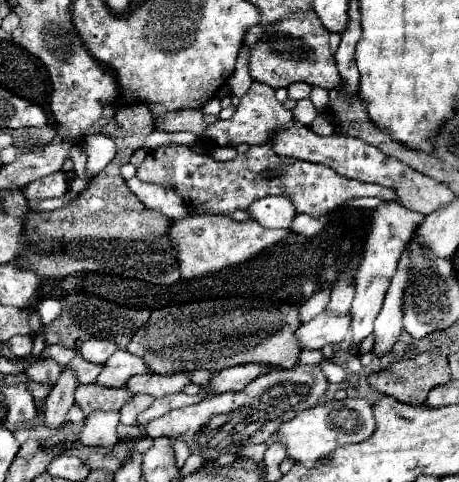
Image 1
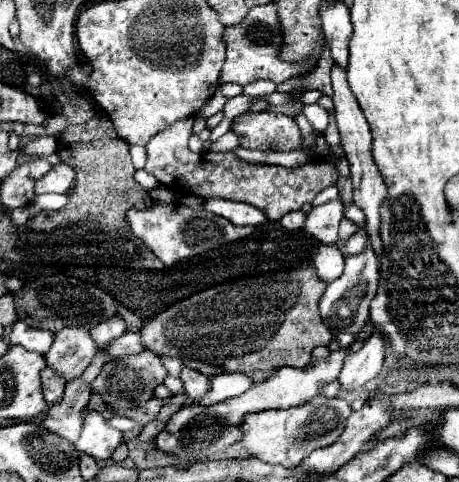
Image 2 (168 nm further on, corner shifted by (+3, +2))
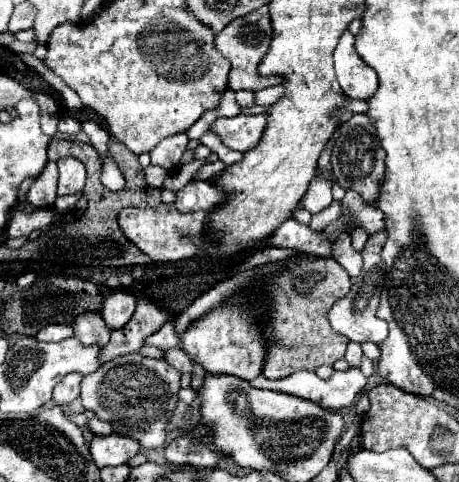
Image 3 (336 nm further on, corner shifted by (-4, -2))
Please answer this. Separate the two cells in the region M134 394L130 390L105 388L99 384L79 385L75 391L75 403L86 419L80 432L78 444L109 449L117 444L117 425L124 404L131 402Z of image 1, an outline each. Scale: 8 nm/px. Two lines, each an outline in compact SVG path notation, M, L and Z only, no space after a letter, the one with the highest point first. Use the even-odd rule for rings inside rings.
M99 384L79 385L75 391L75 403L84 415L96 411L120 412L122 406L131 402L134 394L130 390L105 388Z
M96 411L86 415L84 427L80 432L78 444L90 447L109 449L117 444L117 425L120 423L120 412Z

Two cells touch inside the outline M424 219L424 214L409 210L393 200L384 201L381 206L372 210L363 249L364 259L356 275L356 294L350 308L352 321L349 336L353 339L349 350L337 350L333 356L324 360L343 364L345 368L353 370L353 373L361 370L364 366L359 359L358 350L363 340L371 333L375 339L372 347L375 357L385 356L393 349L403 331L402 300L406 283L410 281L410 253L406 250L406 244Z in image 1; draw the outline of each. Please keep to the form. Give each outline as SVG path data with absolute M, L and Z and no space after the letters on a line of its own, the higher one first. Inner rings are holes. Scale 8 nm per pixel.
M393 200L384 201L381 206L372 210L368 236L366 236L363 249L364 259L356 275L356 294L350 308L352 321L349 336L353 339L349 344L349 350L337 350L333 356L324 360L338 365L343 364L345 368L353 370L353 373L364 367L359 359L360 344L373 332L374 320L377 319L377 315L381 311L388 285L391 285L399 259L403 255L403 251L406 250L406 244L413 236L413 231L423 223L424 219L424 214L409 210L398 201Z
M404 250L391 285L388 285L381 311L374 320L372 335L375 341L372 348L375 357L389 354L403 331L402 300L408 281L410 281L410 253Z

